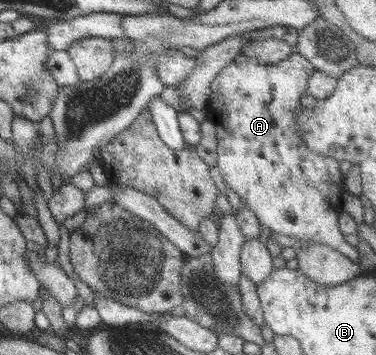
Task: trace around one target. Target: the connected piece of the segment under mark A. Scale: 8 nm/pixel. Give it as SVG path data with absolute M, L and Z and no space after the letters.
M292 53L286 60L282 60L275 65L262 64L258 59L246 57L246 55L238 55L232 62L230 62L230 64L227 64L222 70L218 71L218 74L215 75L214 82L211 84L211 96L210 102L208 102L208 114L206 116L207 120L214 122L217 126L216 159L218 159L218 163L216 167L220 170L228 188L232 188L232 190L238 194L242 203L247 204L252 212L254 212L254 215L258 218L264 231L300 239L301 243L299 248L303 248L303 246L311 246L312 244L324 244L325 246L330 246L333 250L340 252L340 255L346 256L351 261L360 264L358 250L352 246L352 244L346 242L345 235L340 231L338 226L338 218L343 206L342 197L345 191L343 175L342 172L340 172L340 164L336 159L324 155L316 155L316 153L306 145L306 141L302 139L304 131L300 129L298 119L296 119L298 118L298 114L300 114L300 110L302 110L302 102L300 101L300 98L306 94L308 80L315 71L315 65L300 53Z

